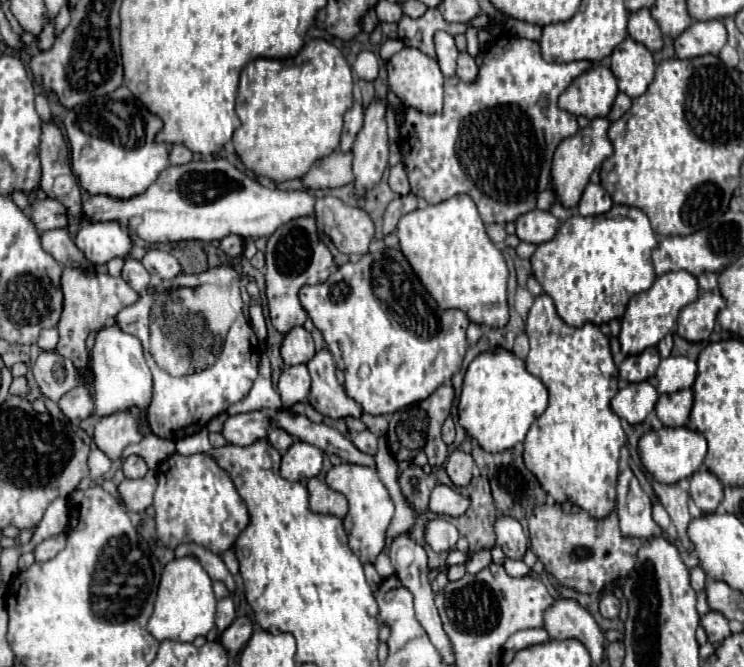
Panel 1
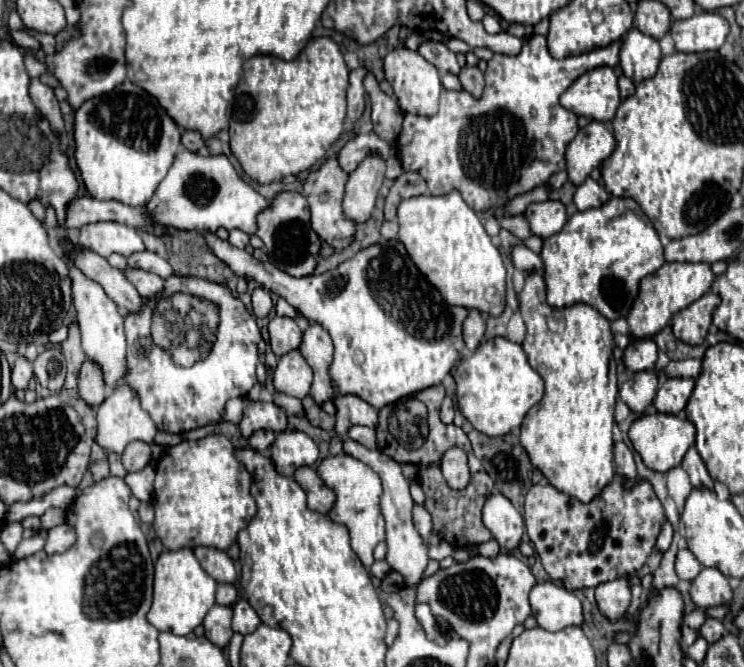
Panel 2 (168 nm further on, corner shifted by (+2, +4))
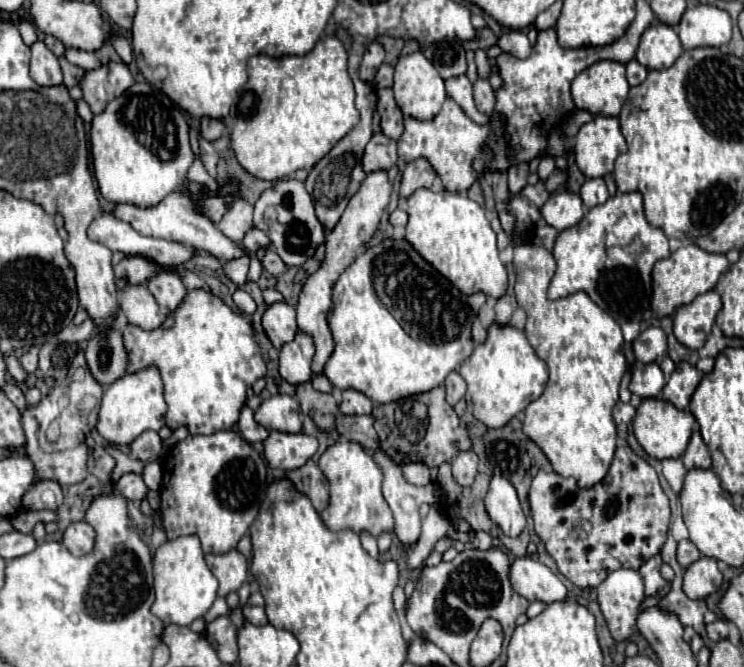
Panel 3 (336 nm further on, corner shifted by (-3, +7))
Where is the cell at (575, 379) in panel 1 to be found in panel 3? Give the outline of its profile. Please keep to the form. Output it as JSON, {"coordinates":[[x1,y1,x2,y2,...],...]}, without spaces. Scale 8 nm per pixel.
{"coordinates":[[516,245,514,267,518,307,524,307,528,315,526,337,550,373,544,393,524,411,524,433,544,451,560,477,574,477,580,489,588,489,606,477,617,448,612,409,618,403,618,387,626,371,622,331,586,293,556,301,546,297,556,262,544,247]]}

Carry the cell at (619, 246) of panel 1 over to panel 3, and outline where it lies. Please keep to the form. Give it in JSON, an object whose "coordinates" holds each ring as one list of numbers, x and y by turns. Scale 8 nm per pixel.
{"coordinates":[[634,191,610,197,606,203,592,207,578,225,560,231,552,253,556,259,556,273,548,289,550,299,562,299,572,293,584,291,610,317,614,317,618,323,624,323,630,321,634,315,642,315,644,311,648,311,652,293,652,277,650,277,652,267,656,261,670,257,670,247,666,235,646,221,642,209,642,195]]}

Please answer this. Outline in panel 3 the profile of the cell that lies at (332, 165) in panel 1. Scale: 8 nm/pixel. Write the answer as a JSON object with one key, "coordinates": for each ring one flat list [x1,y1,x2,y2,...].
{"coordinates":[[374,133,372,139,366,145,366,153,362,157,362,169,364,173,372,173,372,171,380,171,380,169,390,169,392,165,396,165,396,141,388,139,382,133]]}

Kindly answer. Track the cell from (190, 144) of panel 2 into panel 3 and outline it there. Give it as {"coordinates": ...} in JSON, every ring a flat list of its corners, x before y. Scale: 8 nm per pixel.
{"coordinates":[[204,117,202,123,200,123,200,135,202,139,206,141,216,141,224,131,224,123,222,121,216,121,216,119,208,119]]}

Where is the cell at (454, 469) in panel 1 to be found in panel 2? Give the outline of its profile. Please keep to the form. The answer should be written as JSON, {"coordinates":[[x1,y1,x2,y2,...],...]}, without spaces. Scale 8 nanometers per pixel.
{"coordinates":[[449,448,441,458,441,470,447,480,447,484,453,490,463,490,469,484,469,466,467,466,467,454,461,448]]}

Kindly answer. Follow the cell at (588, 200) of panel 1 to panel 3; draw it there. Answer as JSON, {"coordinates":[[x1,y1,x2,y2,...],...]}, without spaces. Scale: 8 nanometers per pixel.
{"coordinates":[[602,177,586,179,586,183,580,189,580,199,588,209,596,207,596,205,602,205,608,197,610,195,608,195,608,189,606,189,606,183,604,183]]}

